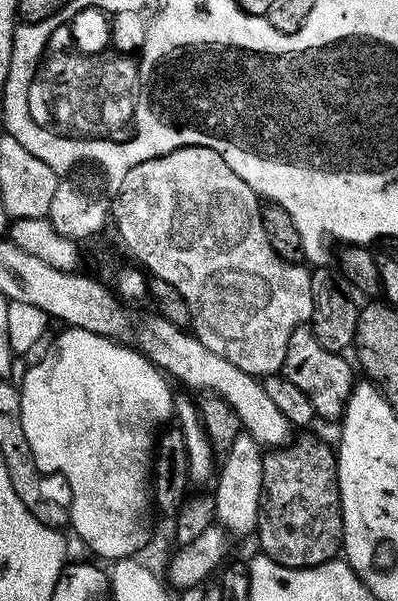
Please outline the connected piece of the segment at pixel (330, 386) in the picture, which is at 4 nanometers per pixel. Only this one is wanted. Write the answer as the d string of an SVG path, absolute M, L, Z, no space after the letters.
M309 324L297 326L295 332L291 332L291 340L287 340L287 356L283 356L280 373L291 380L291 384L295 384L295 388L299 388L307 400L311 400L313 413L318 419L337 420L345 413L345 405L355 385L354 367L351 362L349 367L345 357L344 353L327 352L327 348L315 340L315 332Z

